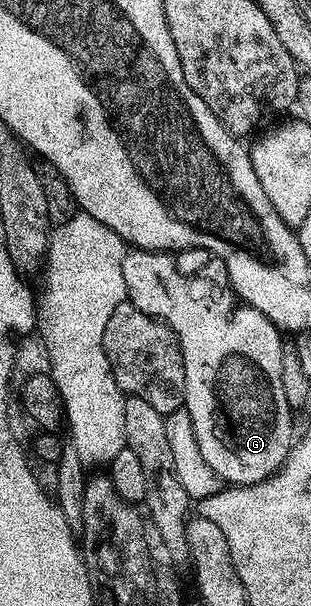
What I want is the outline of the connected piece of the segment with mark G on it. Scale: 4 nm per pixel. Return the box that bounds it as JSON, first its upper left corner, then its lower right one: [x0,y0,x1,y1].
[123,247,295,486]

